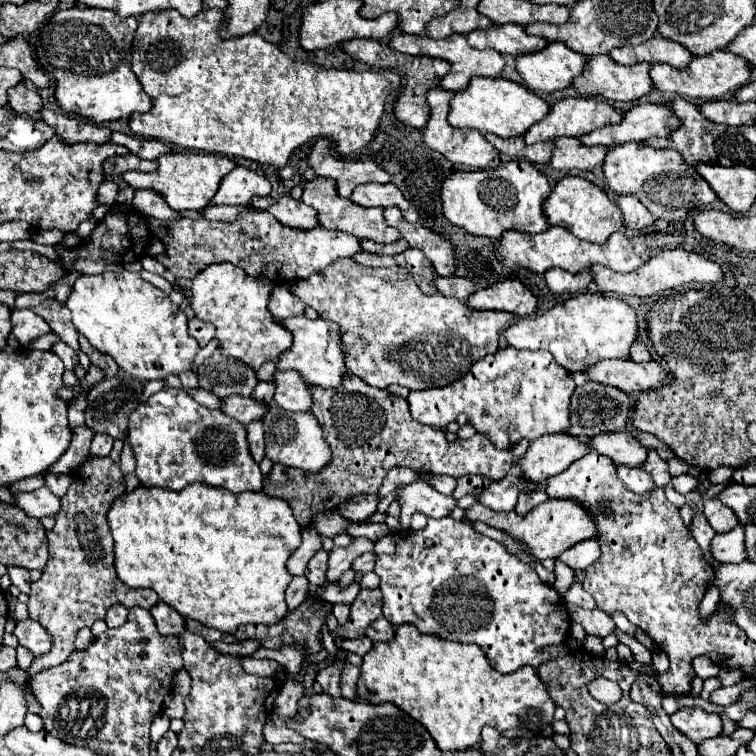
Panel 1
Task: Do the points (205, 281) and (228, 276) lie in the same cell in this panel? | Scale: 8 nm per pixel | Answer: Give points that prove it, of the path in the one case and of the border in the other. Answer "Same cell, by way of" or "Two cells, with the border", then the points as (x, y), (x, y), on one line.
Same cell, by way of (210, 279)

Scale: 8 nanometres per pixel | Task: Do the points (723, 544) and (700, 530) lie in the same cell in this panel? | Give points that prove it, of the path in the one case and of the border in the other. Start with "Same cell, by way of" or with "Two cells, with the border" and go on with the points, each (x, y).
Two cells, with the border (716, 534), (715, 538), (712, 540), (712, 543), (709, 545), (709, 549), (710, 556), (712, 556), (712, 558), (715, 561), (718, 561), (720, 564)

